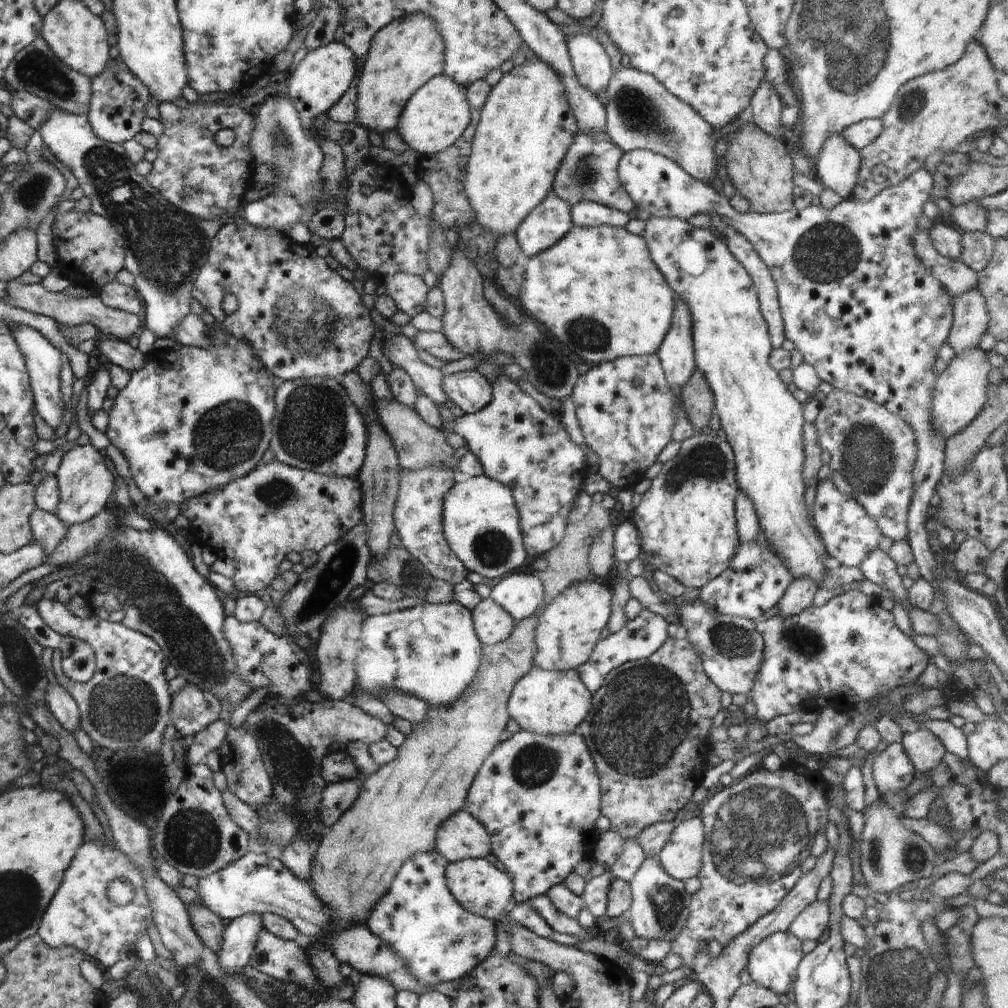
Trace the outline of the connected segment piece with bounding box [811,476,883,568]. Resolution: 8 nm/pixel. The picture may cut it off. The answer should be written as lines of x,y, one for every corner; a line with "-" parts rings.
831,476
816,483
814,500
814,515
811,517
815,530
824,543
828,555
838,560
841,566
856,566
859,568
862,560
872,550
878,548
878,540
883,534
876,520
852,496
840,492
832,481

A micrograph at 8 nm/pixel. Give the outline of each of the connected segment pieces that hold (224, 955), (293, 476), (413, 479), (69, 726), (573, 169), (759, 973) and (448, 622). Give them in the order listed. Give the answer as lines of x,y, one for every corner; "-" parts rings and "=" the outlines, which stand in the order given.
244,914
226,923
218,964
228,974
239,974
248,964
262,932
262,914
=
272,460
262,466
256,466
242,478
216,488
214,492
188,498
179,505
180,513
189,520
190,527
208,536
208,544
216,550
222,550
224,557
236,562
236,574
232,578
237,595
256,594
262,588
269,588
278,568
289,552
320,552
326,545
341,539
363,520
361,507
361,486
357,477
326,476
314,471
291,467
278,460
=
424,466
417,471
400,469
399,496
393,510
393,523
402,547
422,563
433,579
458,585
467,579
469,570
448,546
442,528
444,496
454,483
453,469
438,466
=
48,682
45,704
48,706
48,710
50,710
54,718
56,718
70,734
74,735
74,730
78,728
80,722
80,713
76,701
58,682
=
578,129
574,133
572,146
556,171
552,193
566,200
569,205
586,200
616,208
624,213
634,210
635,202
623,189
618,176
617,168
622,153
622,150
610,140
608,133
600,132
594,136
586,136
582,130
=
789,930
772,933
766,940
762,940
758,946
750,951
747,969
751,980
764,986
764,988
768,988
768,990
772,990
779,997
785,998
786,992
793,991
797,966
803,957
801,942
=
459,602
420,604
390,614
369,615
365,624
364,648
358,657
356,668
360,690
376,698
384,692
406,692
424,700
429,706
447,707
460,698
468,684
474,680
482,662
482,644
474,632
471,609

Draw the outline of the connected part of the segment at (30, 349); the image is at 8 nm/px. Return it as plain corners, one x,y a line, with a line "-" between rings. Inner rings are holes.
18,325
13,330
15,340
26,358
27,370
31,373
32,392
35,392
36,412
43,418
54,430
62,426
64,420
64,400
60,392
60,373
61,373
61,352
48,342
40,332
26,325

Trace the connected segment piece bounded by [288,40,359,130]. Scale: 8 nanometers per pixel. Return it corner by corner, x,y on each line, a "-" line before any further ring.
333,40
323,47
309,50
298,67
292,71
288,84
289,99
300,113
302,126
306,130
312,128
315,118
326,114
344,96
354,76
358,75
356,56
344,43

